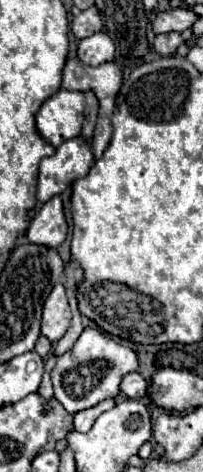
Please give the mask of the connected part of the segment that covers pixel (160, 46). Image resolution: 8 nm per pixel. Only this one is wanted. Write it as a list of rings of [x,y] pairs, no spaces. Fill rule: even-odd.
[[[163,33],[163,35],[157,35],[155,41],[153,41],[153,49],[161,55],[175,55],[177,47],[183,45],[185,41],[181,39],[179,33]]]

